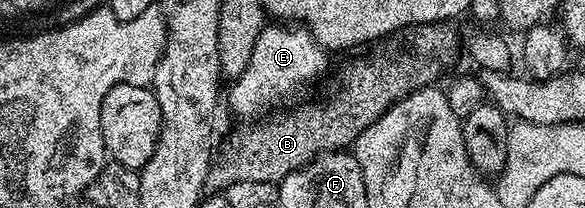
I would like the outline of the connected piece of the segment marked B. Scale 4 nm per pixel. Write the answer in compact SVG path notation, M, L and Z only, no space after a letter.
M430 23L416 26L408 34L409 50L405 57L377 57L373 65L369 61L357 61L346 67L341 73L341 93L333 93L326 101L317 101L314 105L301 105L290 113L281 113L270 121L257 119L252 123L245 123L242 129L237 129L221 145L221 150L216 150L215 160L210 164L209 173L205 176L204 188L209 191L225 191L228 185L241 185L250 181L253 185L265 185L268 181L279 183L288 173L301 169L309 161L313 161L321 153L345 151L356 141L357 136L375 119L379 119L387 112L396 101L403 99L417 89L427 89L434 84L433 81L457 57L459 49L459 35L449 23Z

